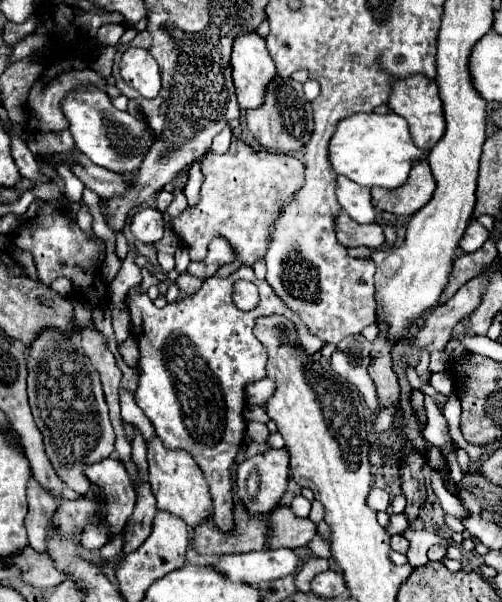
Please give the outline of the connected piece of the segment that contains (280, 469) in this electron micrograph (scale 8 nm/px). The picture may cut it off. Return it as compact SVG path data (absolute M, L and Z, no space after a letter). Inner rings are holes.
M268 448L266 452L260 452L238 466L238 494L240 500L246 504L246 510L262 514L270 512L280 502L288 484L288 460L288 448Z

